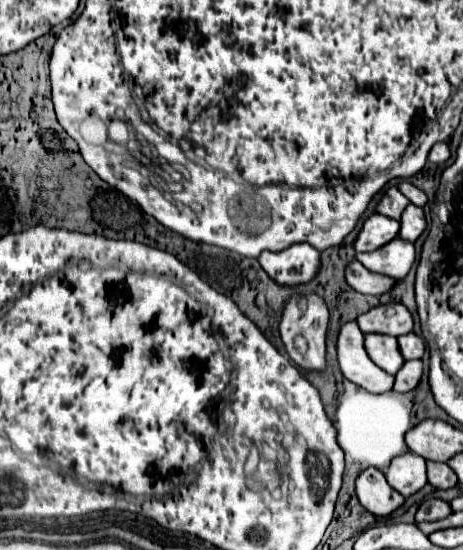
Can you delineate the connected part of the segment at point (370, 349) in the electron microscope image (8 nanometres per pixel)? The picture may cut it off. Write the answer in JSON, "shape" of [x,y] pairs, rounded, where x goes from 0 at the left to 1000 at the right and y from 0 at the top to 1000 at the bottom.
{"shape":[[[790,607],[790,640],[808,662],[829,669],[838,680],[855,680],[868,669],[873,651],[864,647],[860,618],[825,607]]]}

